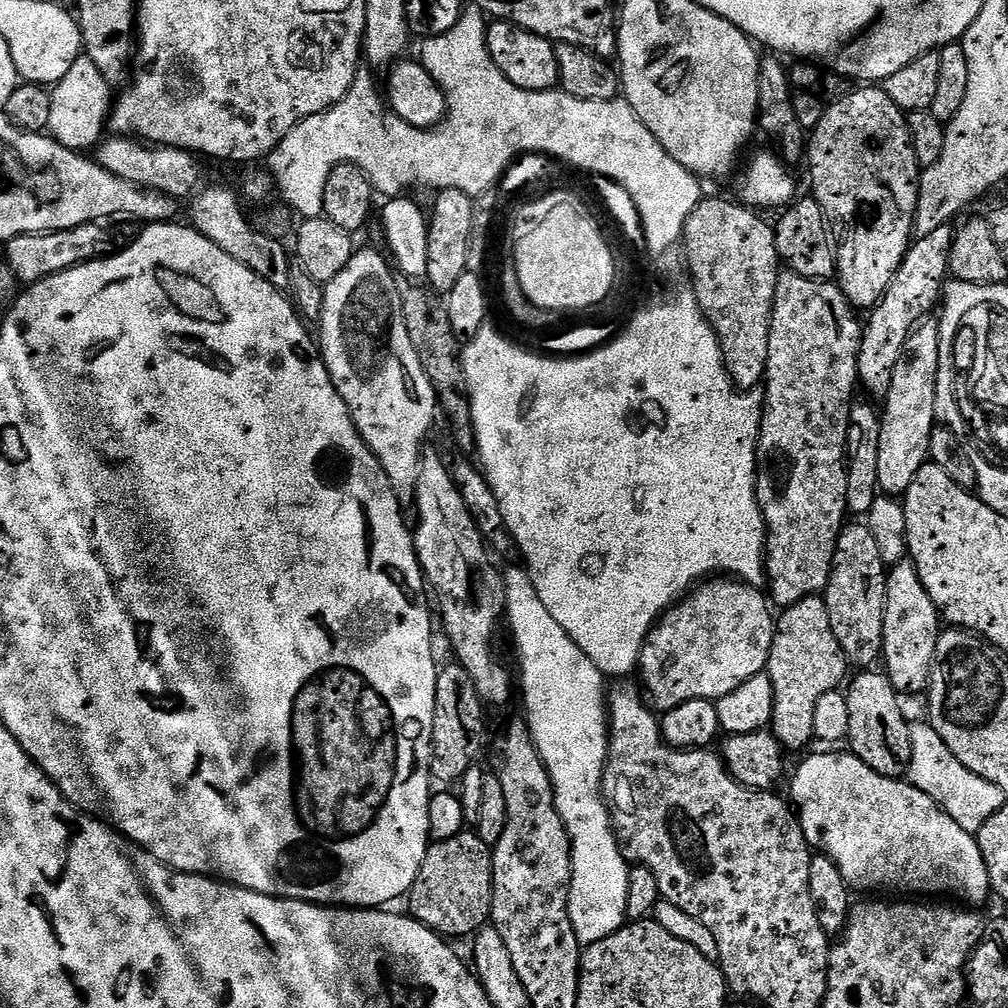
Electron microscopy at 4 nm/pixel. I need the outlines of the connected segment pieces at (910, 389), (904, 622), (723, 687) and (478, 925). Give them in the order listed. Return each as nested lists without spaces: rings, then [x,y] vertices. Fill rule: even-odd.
[[[929,318],[909,334],[904,356],[898,362],[888,395],[882,404],[878,438],[878,482],[880,492],[893,498],[903,497],[914,474],[929,463],[930,434],[937,427],[936,375],[940,325]]]
[[[905,558],[899,564],[891,565],[887,574],[882,664],[897,693],[923,693],[928,687],[934,650],[942,631],[942,617],[930,594],[926,594],[926,586],[922,586],[922,578],[918,578],[918,570],[911,559]]]
[[[709,578],[693,588],[656,621],[640,651],[639,683],[651,707],[667,710],[694,698],[715,702],[730,694],[730,690],[738,690],[742,682],[761,675],[767,669],[772,639],[776,636],[776,620],[771,611],[769,597],[759,587],[745,584],[742,580]]]
[[[465,830],[458,833],[454,838],[446,838],[429,843],[426,858],[422,858],[422,866],[418,870],[418,878],[414,878],[412,889],[407,894],[406,903],[408,903],[407,911],[412,919],[422,922],[428,928],[433,928],[435,932],[439,932],[445,938],[453,938],[452,936],[468,936],[480,931],[492,919],[492,899],[494,898],[494,870],[492,869],[492,848],[486,842],[482,842],[482,838],[476,836],[475,831]]]

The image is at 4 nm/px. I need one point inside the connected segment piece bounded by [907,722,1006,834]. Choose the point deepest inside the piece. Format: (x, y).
(967, 797)

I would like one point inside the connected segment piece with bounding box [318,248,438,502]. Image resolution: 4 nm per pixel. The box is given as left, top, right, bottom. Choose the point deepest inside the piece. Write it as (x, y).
(370, 359)

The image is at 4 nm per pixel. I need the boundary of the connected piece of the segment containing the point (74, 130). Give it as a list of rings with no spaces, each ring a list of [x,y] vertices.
[[[81,54],[66,76],[51,89],[51,94],[48,132],[52,139],[78,153],[88,150],[84,148],[95,149],[105,139],[114,103],[113,89],[103,77],[102,71],[94,66],[90,57]]]

